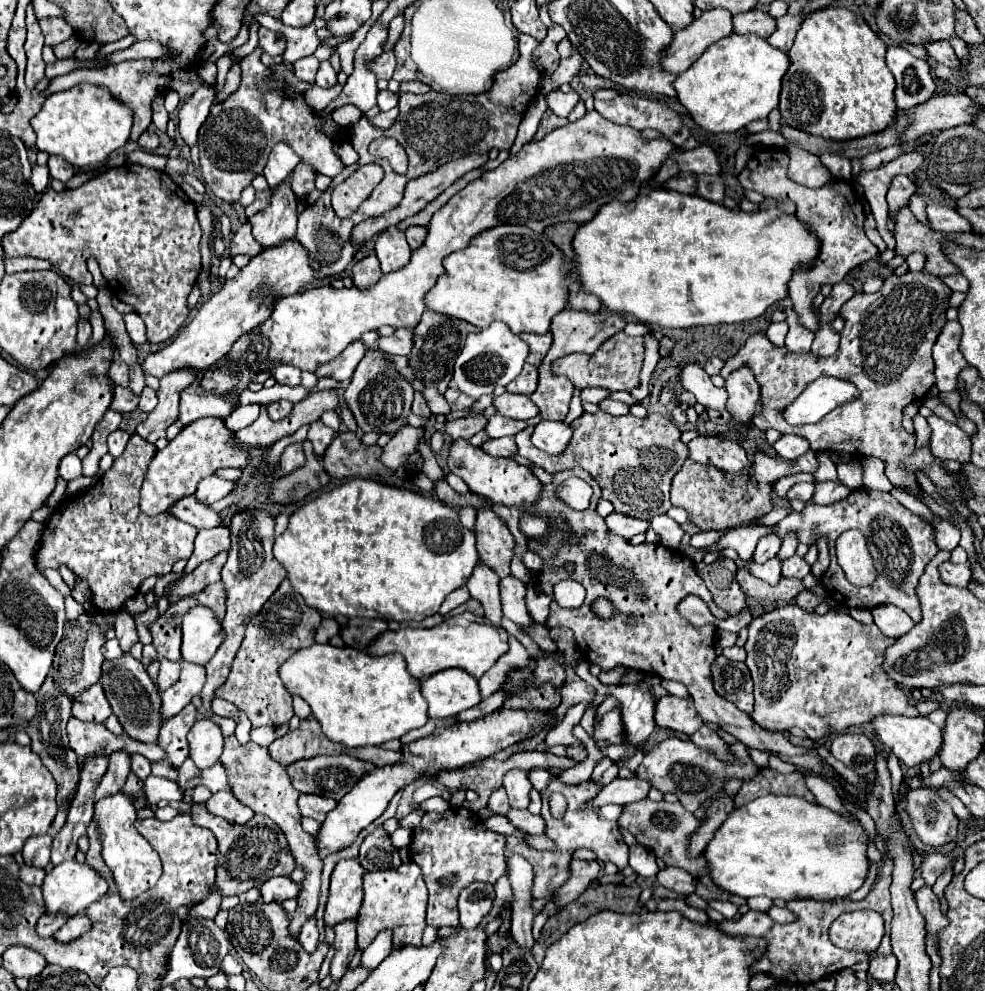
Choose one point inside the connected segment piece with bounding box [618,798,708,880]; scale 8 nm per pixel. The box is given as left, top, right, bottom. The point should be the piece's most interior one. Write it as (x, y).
(665, 828)

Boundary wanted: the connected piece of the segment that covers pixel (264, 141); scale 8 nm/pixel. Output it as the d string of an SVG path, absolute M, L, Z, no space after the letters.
M258 46L240 62L240 88L224 104L212 106L210 116L198 134L200 170L204 184L214 196L230 204L236 204L242 190L250 186L252 178L262 174L268 154L278 142L284 140L298 154L300 162L312 166L320 174L334 178L344 168L332 150L334 142L320 134L316 116L306 104L304 96L288 96L284 94L284 86L280 86L280 82L272 82L272 72L268 72L268 68L260 62L262 52L264 50Z

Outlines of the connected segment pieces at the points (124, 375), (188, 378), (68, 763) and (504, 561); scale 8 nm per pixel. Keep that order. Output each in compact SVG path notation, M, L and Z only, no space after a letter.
M114 360L112 362L112 366L110 366L110 370L108 370L108 374L110 374L110 378L114 380L114 384L118 384L118 386L128 386L130 384L130 376L128 376L128 366L122 362L122 360Z
M174 370L172 374L166 374L160 378L158 388L158 406L148 414L148 418L136 426L136 432L146 442L154 444L158 438L166 436L166 428L178 420L178 400L182 390L186 390L198 374L192 374L192 370Z
M48 676L44 686L40 686L40 690L36 692L36 702L38 702L36 718L32 718L32 724L26 726L26 732L32 740L30 742L32 750L42 758L42 762L46 764L46 768L50 770L50 774L58 784L58 802L64 802L64 798L70 796L80 782L80 768L76 764L76 754L68 748L68 736L66 736L66 722L70 718L72 700L64 692L60 692L52 676Z
M492 502L478 510L476 516L476 548L480 560L488 564L500 578L510 574L510 560L514 556L514 538L508 526L494 514Z

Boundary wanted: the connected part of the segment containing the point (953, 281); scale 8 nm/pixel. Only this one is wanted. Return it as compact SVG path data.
M946 276L946 278L942 278L952 290L958 290L958 292L966 292L968 290L968 280L964 278L964 276Z

